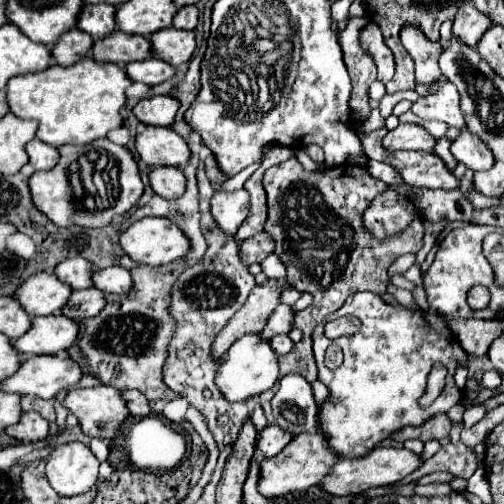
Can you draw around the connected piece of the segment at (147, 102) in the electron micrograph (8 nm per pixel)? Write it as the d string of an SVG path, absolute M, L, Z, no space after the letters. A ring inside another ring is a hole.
M151 96L151 98L139 100L133 106L133 114L143 124L171 126L177 114L177 108L179 108L179 102L171 96Z

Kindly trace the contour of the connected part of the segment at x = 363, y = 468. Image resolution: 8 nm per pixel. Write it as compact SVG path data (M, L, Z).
M377 446L371 454L357 460L337 460L333 470L319 482L319 488L331 496L349 496L349 494L361 494L367 488L375 486L389 486L399 480L403 480L407 474L417 470L421 466L421 460L417 454L409 452L407 448L381 448Z

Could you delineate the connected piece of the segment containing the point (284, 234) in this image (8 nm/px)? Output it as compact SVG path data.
M291 158L265 172L263 188L269 206L265 232L275 240L273 254L285 264L287 282L299 292L313 294L311 306L297 312L293 320L293 326L303 330L303 340L297 342L289 354L279 358L279 374L285 376L297 372L305 376L307 382L313 382L317 380L317 366L311 350L313 328L355 292L369 290L383 296L387 288L387 268L401 254L417 254L421 250L425 228L421 220L413 220L401 236L383 242L371 238L363 228L361 216L369 208L369 202L383 192L387 184L371 178L363 166L335 166L307 172L295 158Z

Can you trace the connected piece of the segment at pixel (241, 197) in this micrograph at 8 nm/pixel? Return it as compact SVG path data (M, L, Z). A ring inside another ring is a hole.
M245 190L237 192L215 192L211 198L211 216L225 234L237 234L239 226L249 214L249 194Z

